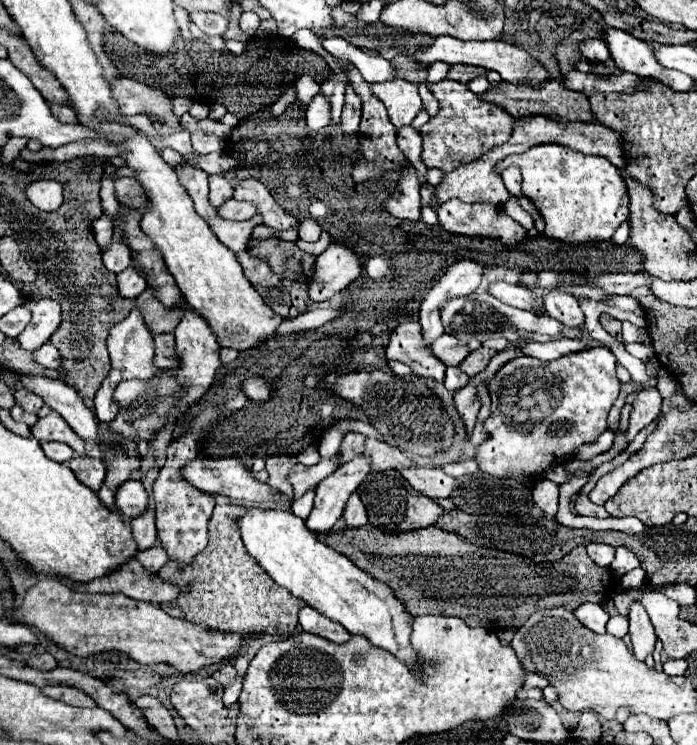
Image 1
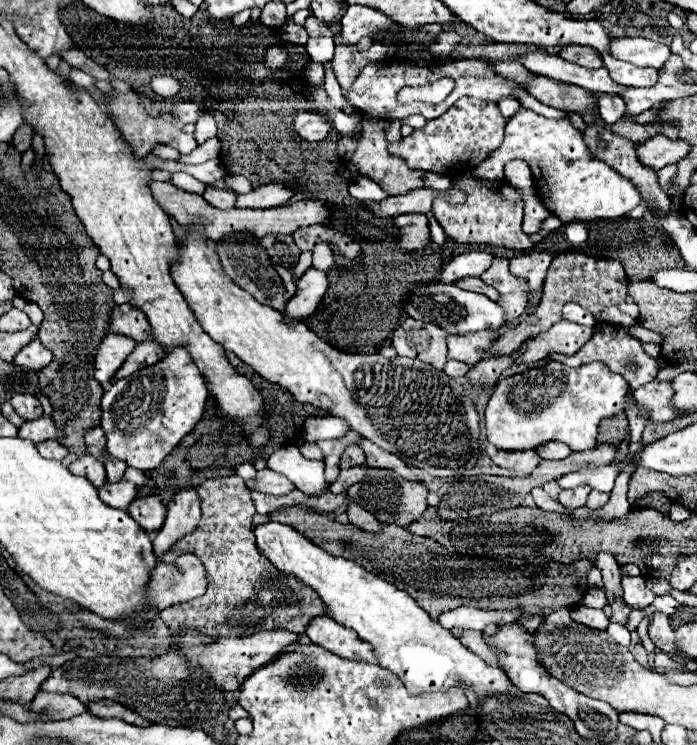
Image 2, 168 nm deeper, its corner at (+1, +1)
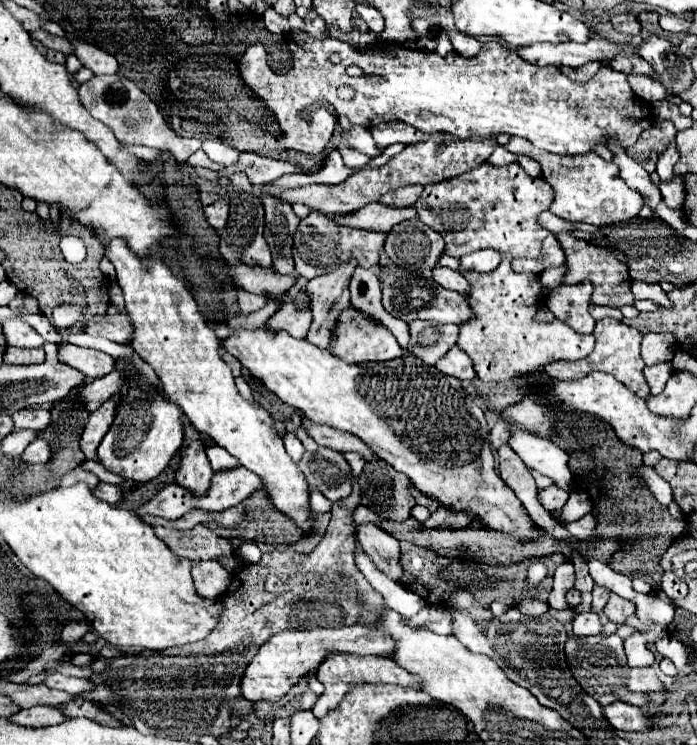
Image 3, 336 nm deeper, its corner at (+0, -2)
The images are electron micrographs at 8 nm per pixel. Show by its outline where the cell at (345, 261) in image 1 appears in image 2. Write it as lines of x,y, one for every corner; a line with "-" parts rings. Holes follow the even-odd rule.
308,268
306,274
296,282
296,294
286,304
286,316
292,320
304,320
314,314
314,310
322,304
324,294
328,292
330,280
326,278
326,272

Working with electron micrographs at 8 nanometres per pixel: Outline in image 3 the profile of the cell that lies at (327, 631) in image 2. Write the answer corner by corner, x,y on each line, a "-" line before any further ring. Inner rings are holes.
329,655
327,661
319,667
317,677
325,685
323,695
319,697
319,701
313,707
313,715
317,719
323,719
327,713
331,713
341,703
341,699
351,691
351,685
361,685
361,683
373,683
373,685
389,683
391,685
393,683
393,685
401,685
401,687
411,687
411,689
423,691
423,683
421,683
421,679
417,675
411,675
409,671
399,667
393,659
383,659
383,657
375,657
375,655
371,655
371,657

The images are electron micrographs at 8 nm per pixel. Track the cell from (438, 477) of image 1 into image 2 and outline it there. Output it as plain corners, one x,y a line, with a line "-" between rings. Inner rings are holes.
362,440
362,442
360,442
360,448
362,448
364,454
366,454
368,466
372,466
372,468
394,470
394,472
398,472
398,474
400,474
402,478
406,478
406,480
424,484
422,480
418,480
418,478
412,474
412,468
410,468
408,464
404,464
404,462
400,460
400,456
394,456
394,454
390,454
390,452
384,452
384,450
378,448
376,444
372,444
370,440

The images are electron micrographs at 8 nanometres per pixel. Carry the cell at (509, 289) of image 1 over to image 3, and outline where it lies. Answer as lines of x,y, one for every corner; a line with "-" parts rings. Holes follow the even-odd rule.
435,267
431,273
433,273
435,283
439,283
439,285
445,287
445,289
459,291
461,295
465,295
465,291
469,291
469,283
467,283
467,279
465,279
461,273
453,271
453,269
447,269
447,267

